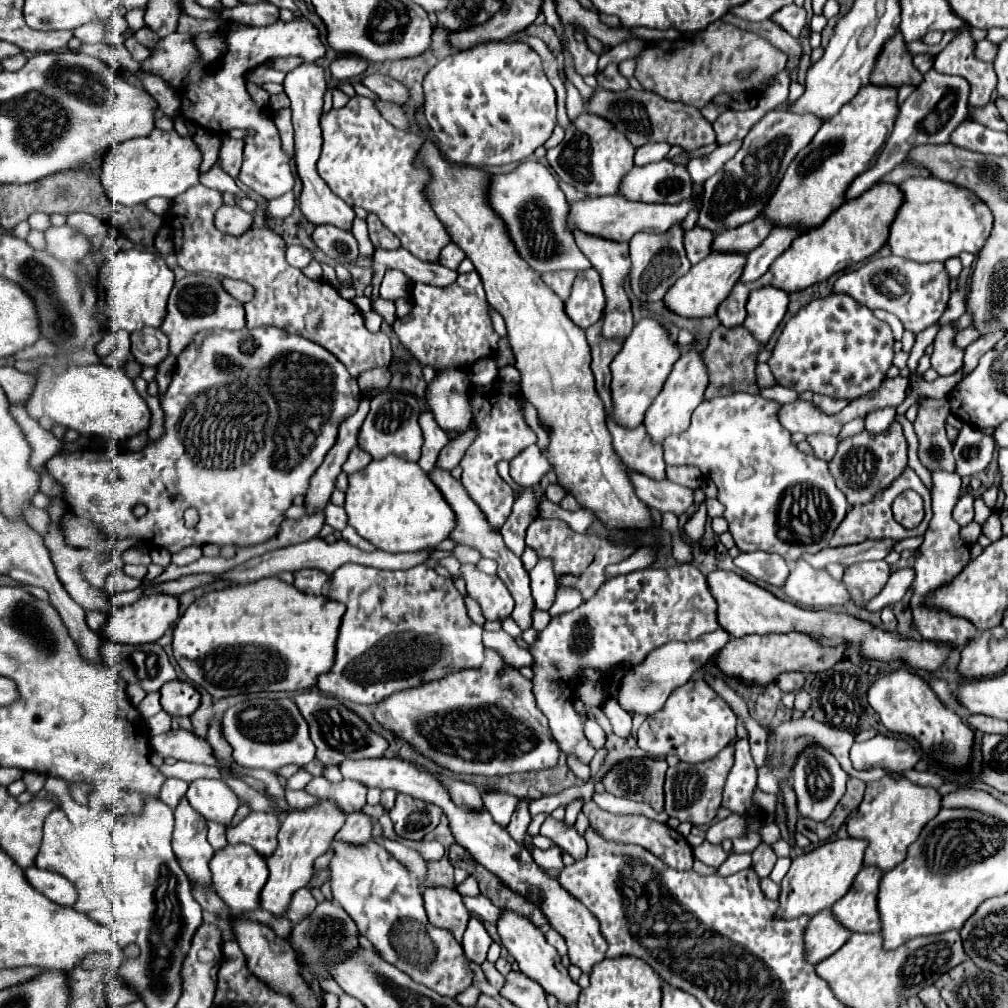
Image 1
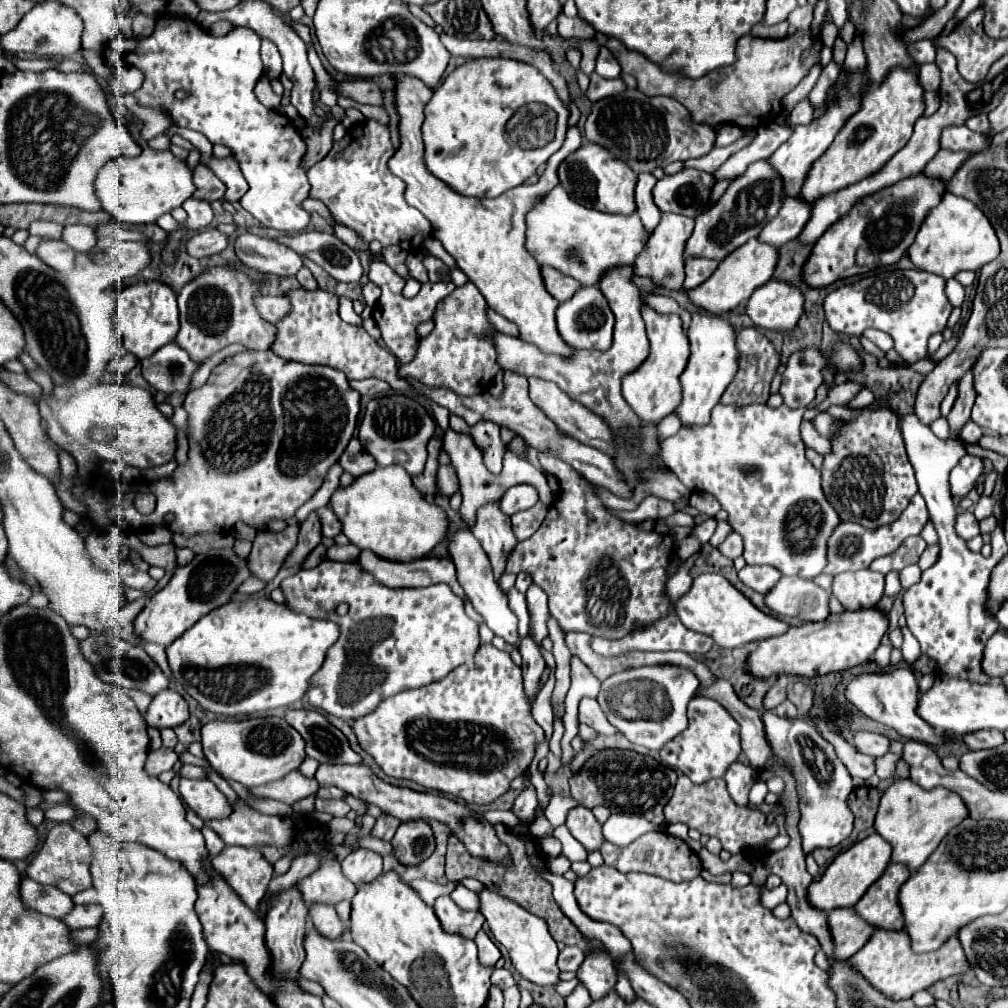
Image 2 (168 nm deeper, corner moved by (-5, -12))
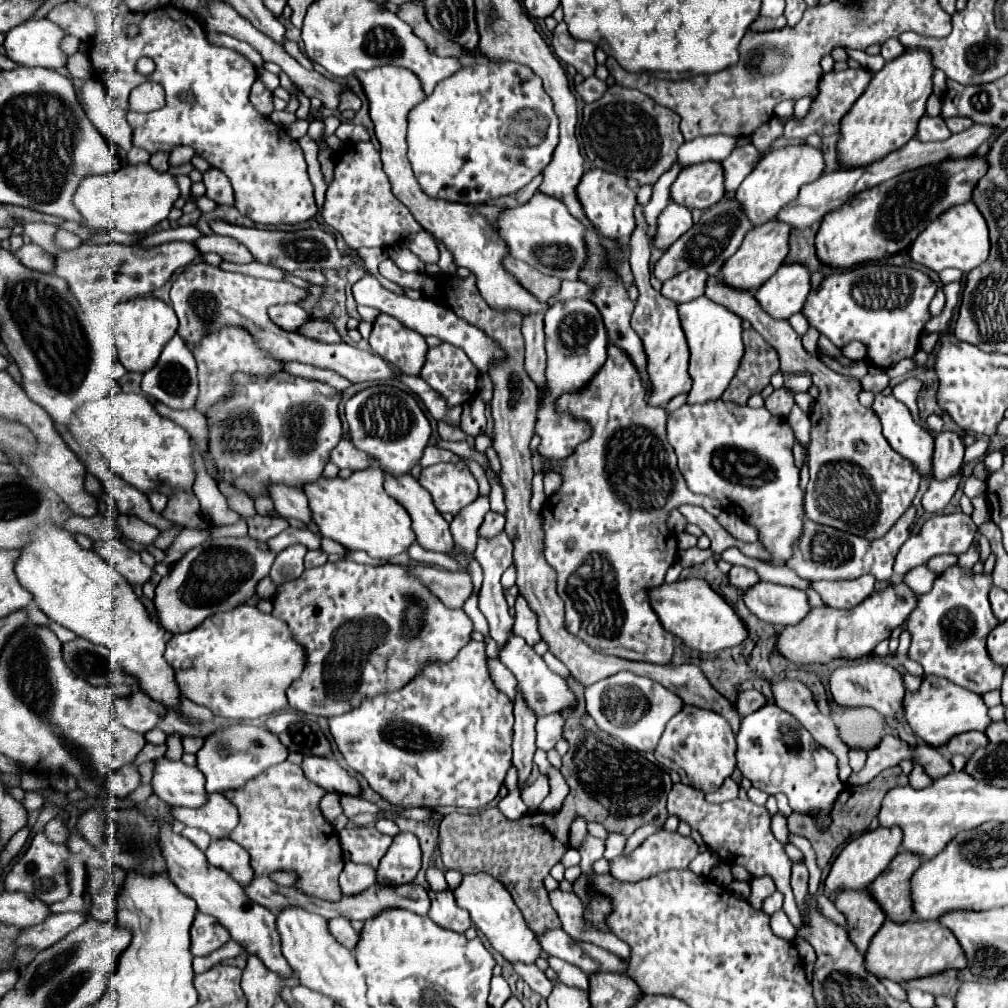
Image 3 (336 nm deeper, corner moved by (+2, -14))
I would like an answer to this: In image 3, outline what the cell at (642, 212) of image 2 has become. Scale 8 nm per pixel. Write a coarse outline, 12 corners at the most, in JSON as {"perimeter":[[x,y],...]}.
{"perimeter":[[643,206],[629,238],[639,288],[631,326],[647,354],[649,406],[691,388],[675,302],[649,282]]}

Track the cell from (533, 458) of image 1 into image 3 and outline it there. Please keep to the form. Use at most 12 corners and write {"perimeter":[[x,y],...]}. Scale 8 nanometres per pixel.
{"perimeter":[[499,512],[485,516],[479,534],[491,538],[505,526]]}

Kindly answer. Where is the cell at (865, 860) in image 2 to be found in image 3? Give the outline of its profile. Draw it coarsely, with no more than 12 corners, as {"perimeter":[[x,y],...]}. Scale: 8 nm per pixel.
{"perimeter":[[901,830],[861,834],[841,850],[825,896],[867,888],[895,858]]}

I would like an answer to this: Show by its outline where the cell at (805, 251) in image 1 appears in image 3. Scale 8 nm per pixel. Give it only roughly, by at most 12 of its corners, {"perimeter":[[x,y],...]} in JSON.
{"perimeter":[[983,158],[903,172],[833,210],[817,258],[853,268],[907,250],[971,200]]}

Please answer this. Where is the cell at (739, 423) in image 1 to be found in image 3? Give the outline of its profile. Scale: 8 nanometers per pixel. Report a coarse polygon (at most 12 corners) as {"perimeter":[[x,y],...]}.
{"perimeter":[[723,400],[669,414],[689,490],[785,566],[805,526],[795,436]]}

